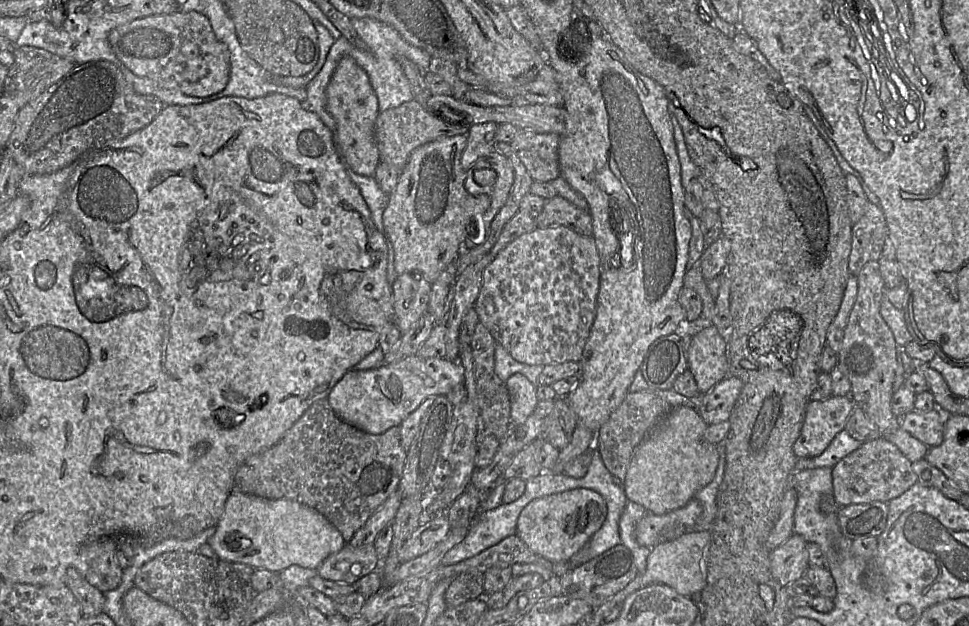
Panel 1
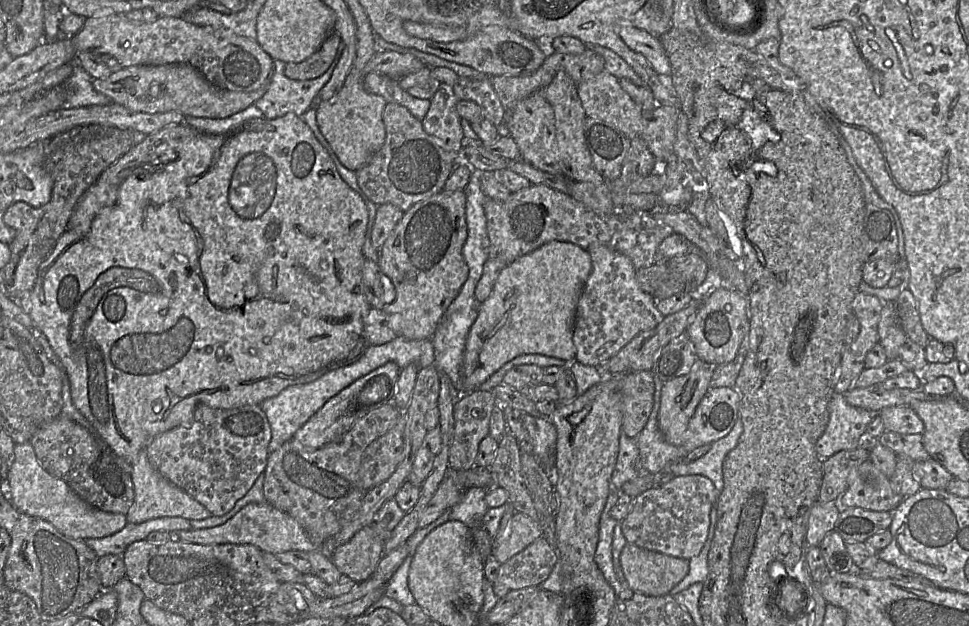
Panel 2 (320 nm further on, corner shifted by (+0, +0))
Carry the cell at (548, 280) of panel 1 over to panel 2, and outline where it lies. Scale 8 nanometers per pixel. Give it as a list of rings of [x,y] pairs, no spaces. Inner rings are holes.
[[[608,244],[589,246],[586,250],[591,257],[592,268],[576,306],[573,343],[575,361],[596,367],[612,358],[639,333],[655,328],[665,316],[657,309],[657,300],[639,287],[637,270],[627,256],[611,249]]]

